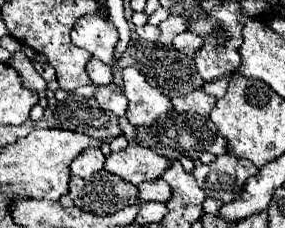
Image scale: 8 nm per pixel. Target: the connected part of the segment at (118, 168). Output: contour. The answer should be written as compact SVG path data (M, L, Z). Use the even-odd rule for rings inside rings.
M128 145L120 153L110 153L106 157L104 169L116 177L122 177L126 183L138 185L142 181L158 179L164 169L168 169L170 161L152 149L142 145Z

